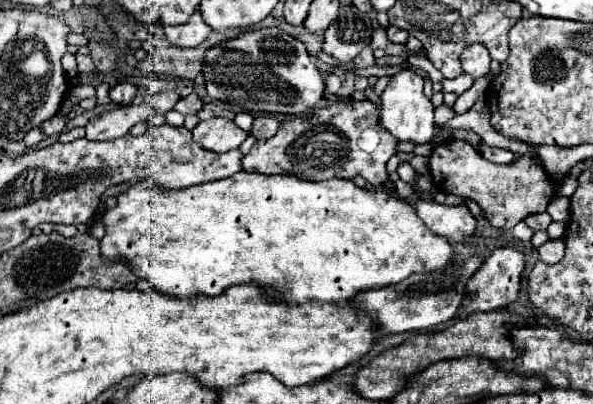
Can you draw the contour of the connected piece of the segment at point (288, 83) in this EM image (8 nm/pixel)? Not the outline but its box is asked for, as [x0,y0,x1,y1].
[205,29,325,115]

